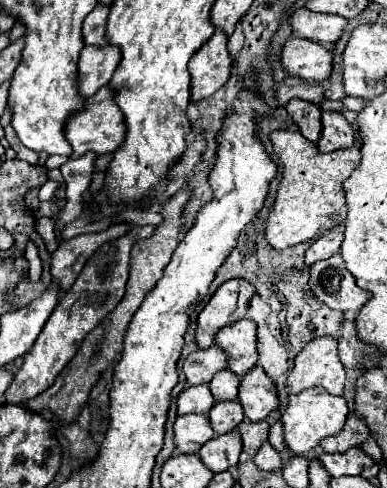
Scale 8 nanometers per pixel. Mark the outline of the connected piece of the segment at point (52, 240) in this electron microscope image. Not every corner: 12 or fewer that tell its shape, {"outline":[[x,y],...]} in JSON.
{"outline":[[50,217],[36,221],[36,231],[52,254],[58,247],[54,221]]}

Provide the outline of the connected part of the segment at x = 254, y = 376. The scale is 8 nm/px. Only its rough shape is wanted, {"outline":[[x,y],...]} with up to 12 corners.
{"outline":[[261,366],[241,378],[239,402],[251,422],[279,408]]}

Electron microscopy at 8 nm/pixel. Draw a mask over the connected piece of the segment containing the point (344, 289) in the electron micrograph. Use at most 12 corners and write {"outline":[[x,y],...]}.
{"outline":[[341,254],[309,266],[309,286],[333,310],[359,312],[369,294]]}

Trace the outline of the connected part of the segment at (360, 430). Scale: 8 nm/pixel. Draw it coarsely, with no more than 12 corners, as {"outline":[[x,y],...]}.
{"outline":[[349,412],[345,428],[321,442],[323,452],[347,452],[369,438],[367,424]]}

